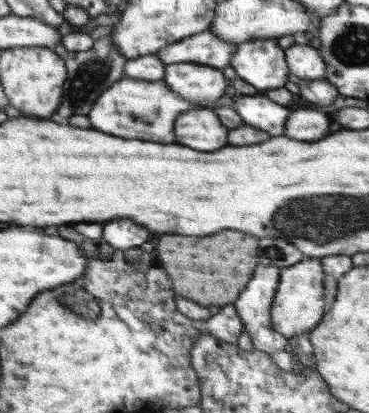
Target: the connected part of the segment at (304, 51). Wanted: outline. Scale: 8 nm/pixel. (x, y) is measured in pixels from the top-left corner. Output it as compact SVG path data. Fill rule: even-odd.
M303 40L285 49L285 57L289 61L290 73L302 80L324 79L328 68L325 58Z

